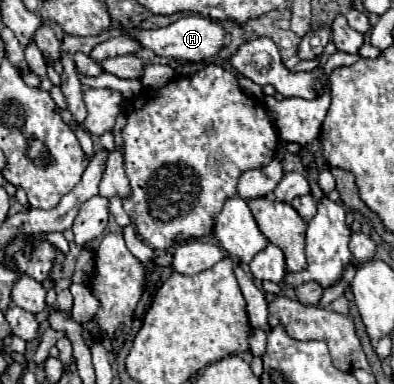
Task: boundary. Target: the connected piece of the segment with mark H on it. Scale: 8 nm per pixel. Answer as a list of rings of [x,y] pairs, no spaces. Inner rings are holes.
[[[185,16],[157,30],[129,30],[129,32],[139,40],[143,48],[153,50],[157,56],[169,56],[175,60],[189,60],[189,62],[203,62],[219,54],[223,50],[223,40],[227,38],[227,30],[221,24],[203,16]]]

